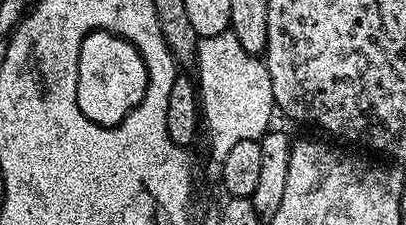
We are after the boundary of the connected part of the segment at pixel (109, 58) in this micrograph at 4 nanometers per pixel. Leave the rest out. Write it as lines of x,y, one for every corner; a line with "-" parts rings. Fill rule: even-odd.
102,29
92,31
83,38
79,50
77,105
85,113
112,111
116,117
127,115
134,107
138,107
139,102
147,95
147,64
132,40
121,35
112,35

